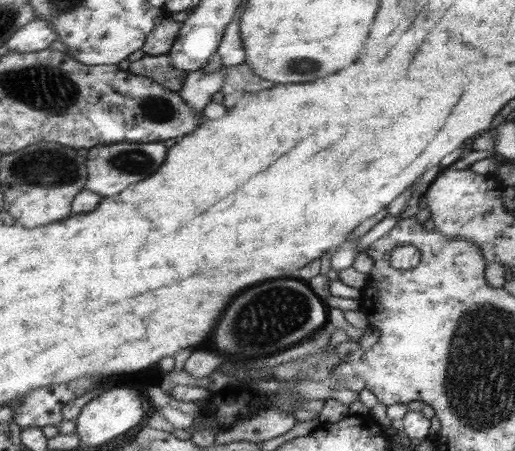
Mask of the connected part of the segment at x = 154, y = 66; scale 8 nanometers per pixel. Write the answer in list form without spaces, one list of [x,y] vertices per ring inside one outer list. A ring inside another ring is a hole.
[[[166,54],[160,56],[144,55],[138,61],[133,61],[125,66],[128,71],[157,82],[158,85],[172,92],[181,90],[187,73],[172,67],[171,60]]]

